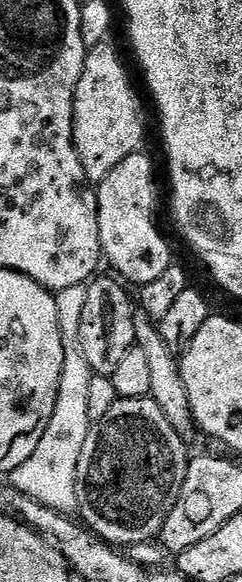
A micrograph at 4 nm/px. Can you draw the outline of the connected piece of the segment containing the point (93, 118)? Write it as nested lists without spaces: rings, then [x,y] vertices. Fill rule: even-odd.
[[[110,42],[97,44],[86,53],[84,70],[74,91],[74,145],[90,182],[101,182],[124,158],[143,147],[142,108],[130,85],[130,76]]]

